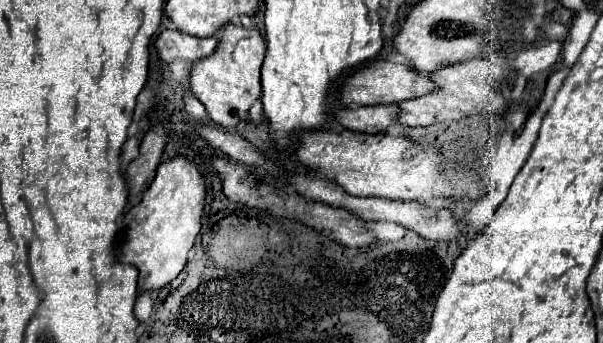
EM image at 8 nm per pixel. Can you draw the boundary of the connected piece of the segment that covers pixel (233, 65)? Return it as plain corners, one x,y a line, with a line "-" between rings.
227,23
219,31
217,49
191,67
191,91
205,105
209,117
225,127
233,129
247,119
249,107
261,97
261,65
265,59
265,43
259,31
245,29
241,25

